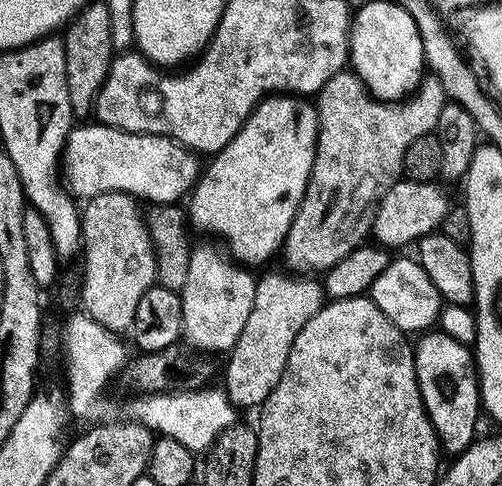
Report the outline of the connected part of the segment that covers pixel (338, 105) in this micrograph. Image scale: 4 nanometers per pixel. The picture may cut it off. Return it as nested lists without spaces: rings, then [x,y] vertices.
[[[355,71],[339,72],[318,93],[320,109],[320,141],[316,143],[316,161],[306,190],[306,198],[292,223],[290,234],[284,239],[282,257],[296,274],[327,274],[338,262],[356,251],[358,241],[364,234],[374,210],[379,209],[384,195],[404,176],[406,150],[423,136],[437,131],[442,110],[450,103],[443,82],[428,78],[421,83],[411,98],[399,102],[378,100],[360,81]]]

